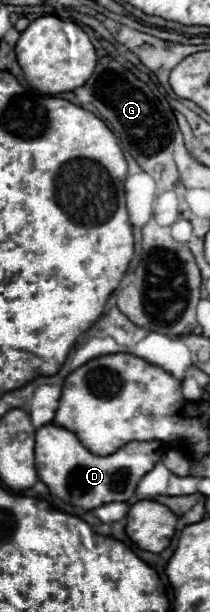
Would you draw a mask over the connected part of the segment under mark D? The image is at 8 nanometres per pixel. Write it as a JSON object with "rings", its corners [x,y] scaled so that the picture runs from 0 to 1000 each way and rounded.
{"rings":[[[219,693],[171,703],[171,771],[181,781],[229,794],[238,807],[400,833],[448,833],[514,820],[610,820],[638,810],[638,801],[667,781],[733,765],[771,748],[781,725],[752,719],[705,722],[619,722],[562,732],[543,742],[467,745],[410,735],[352,706]]]}

